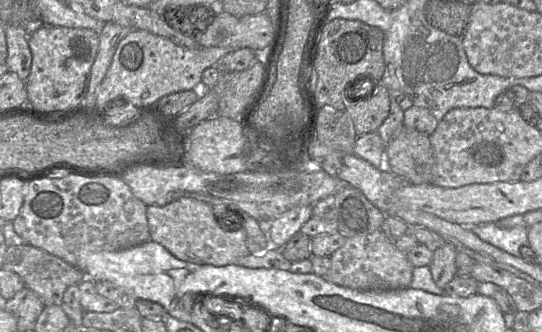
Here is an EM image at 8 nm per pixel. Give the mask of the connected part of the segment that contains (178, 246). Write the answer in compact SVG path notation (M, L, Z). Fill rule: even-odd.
M180 198L166 206L148 206L146 215L150 240L162 245L182 261L220 267L236 264L239 258L250 254L244 229L235 232L223 230L215 218L212 206L203 201Z

